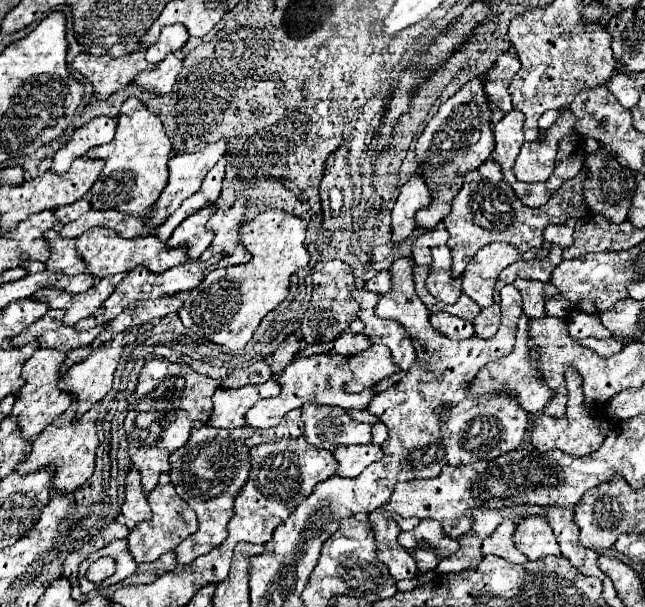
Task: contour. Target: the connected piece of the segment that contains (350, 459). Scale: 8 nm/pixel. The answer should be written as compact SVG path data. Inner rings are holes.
M374 444L342 446L342 448L336 448L332 454L340 464L338 474L346 476L346 478L356 478L356 476L360 476L360 472L366 466L370 466L372 462L378 462L382 458L382 448L378 448Z

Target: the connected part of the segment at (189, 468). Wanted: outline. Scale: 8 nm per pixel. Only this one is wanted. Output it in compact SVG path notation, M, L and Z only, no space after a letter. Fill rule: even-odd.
M204 424L202 428L194 428L190 434L188 444L172 452L170 456L170 478L176 488L176 494L186 500L194 512L198 514L198 530L194 536L188 536L178 548L176 556L178 562L188 564L202 556L204 552L210 552L226 538L226 524L234 516L232 504L236 496L240 494L240 488L244 488L244 480L248 480L248 468L250 468L250 448L244 444L248 436L254 434L254 428L242 426L234 430L220 430Z

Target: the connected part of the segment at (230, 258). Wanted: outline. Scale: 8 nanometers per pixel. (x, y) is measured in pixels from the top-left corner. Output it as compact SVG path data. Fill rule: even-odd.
M234 200L232 206L220 208L210 220L208 228L214 230L214 242L210 244L212 254L226 254L216 266L230 266L230 264L242 264L252 258L240 244L240 228L242 228L242 218L246 212L246 202Z

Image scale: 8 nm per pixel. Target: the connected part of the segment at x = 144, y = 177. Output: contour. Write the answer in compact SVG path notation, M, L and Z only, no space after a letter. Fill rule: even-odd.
M128 98L118 116L118 128L112 142L92 148L88 158L106 160L98 182L90 190L92 208L116 208L124 214L144 214L156 204L164 184L168 184L168 160L172 156L172 142L164 132L162 120L150 112L142 100Z

